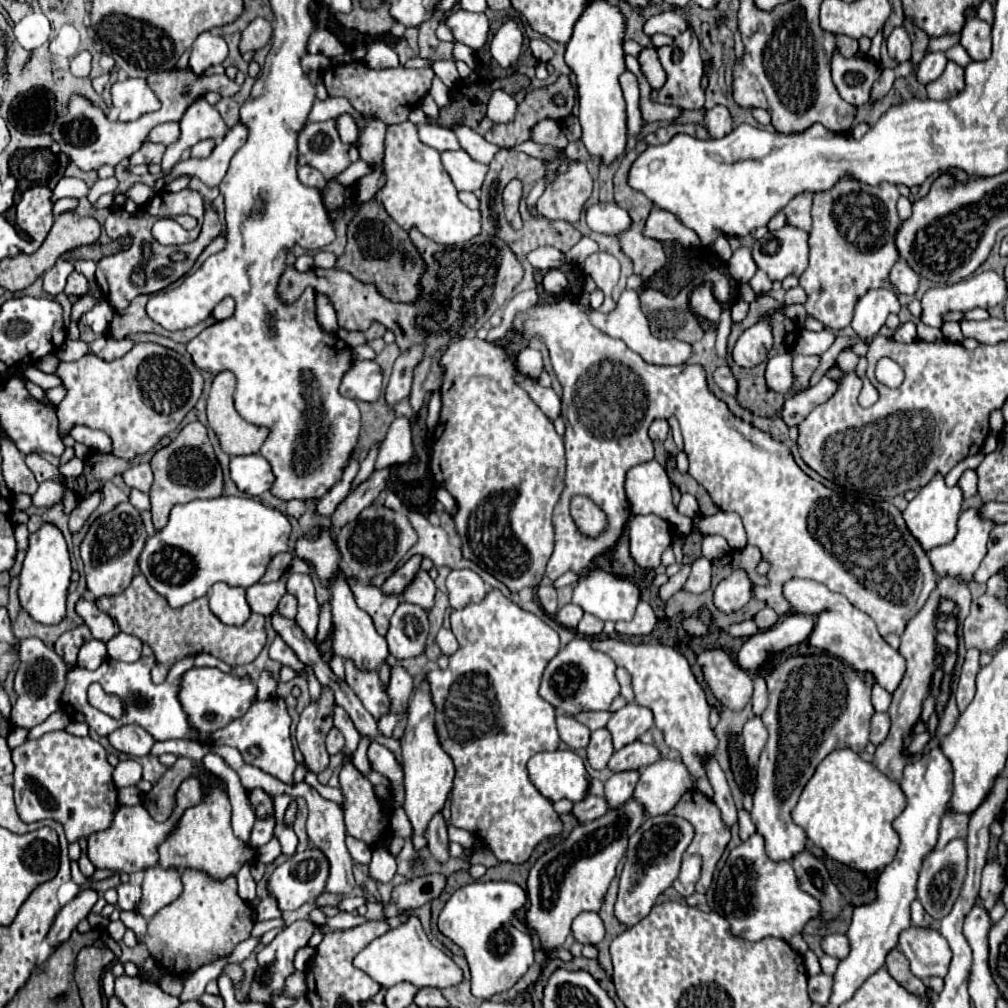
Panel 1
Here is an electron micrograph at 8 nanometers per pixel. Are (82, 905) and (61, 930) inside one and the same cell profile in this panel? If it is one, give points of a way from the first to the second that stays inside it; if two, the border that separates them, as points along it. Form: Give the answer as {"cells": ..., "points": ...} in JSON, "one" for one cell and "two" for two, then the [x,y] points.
{"cells":"one","points":[[75,919]]}

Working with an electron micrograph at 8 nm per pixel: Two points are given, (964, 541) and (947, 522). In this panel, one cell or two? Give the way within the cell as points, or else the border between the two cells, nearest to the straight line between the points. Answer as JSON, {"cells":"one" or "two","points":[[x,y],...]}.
{"cells":"two","points":[[927,551],[935,549],[937,546],[948,544],[955,538],[957,535],[957,522],[964,508]]}

